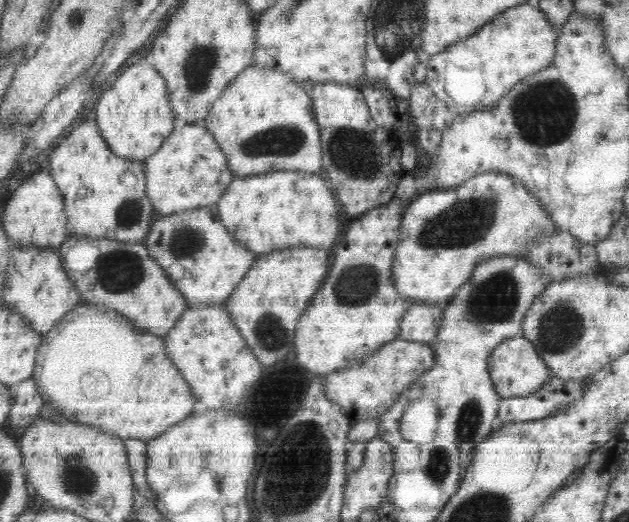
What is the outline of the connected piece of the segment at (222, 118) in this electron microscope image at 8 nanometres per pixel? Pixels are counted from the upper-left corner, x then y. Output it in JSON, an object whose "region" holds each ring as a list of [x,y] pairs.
{"region":[[[250,65],[212,104],[210,125],[203,125],[225,155],[234,178],[276,171],[323,174],[319,127],[310,98],[286,74]]]}

